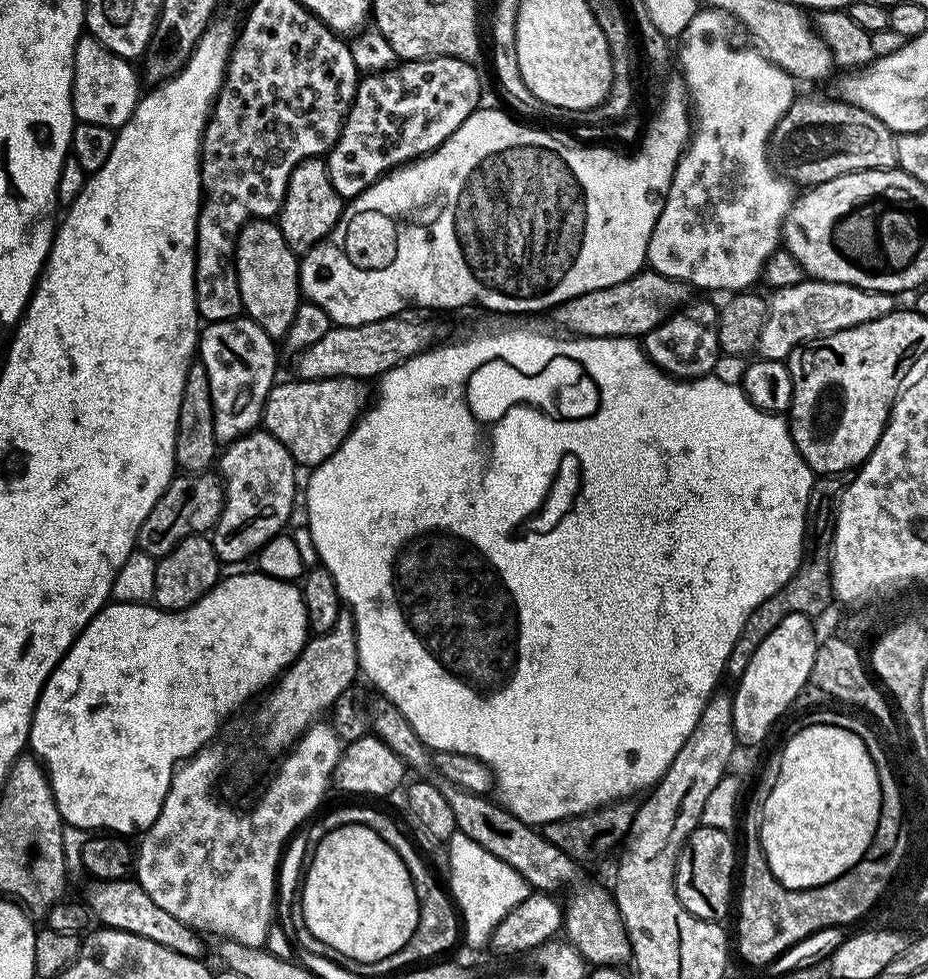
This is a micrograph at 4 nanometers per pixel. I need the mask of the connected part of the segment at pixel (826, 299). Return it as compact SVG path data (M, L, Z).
M805 278L798 286L786 286L775 289L768 300L768 317L762 326L760 340L756 344L756 352L766 360L787 361L788 356L799 344L808 340L816 340L819 336L829 336L838 330L846 330L850 326L858 326L862 322L870 322L890 314L897 307L897 297L891 292L871 292L858 286L839 284Z

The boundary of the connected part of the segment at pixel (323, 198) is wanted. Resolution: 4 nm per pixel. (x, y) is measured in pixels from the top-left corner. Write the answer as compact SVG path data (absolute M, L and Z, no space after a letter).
M309 158L302 161L290 174L284 204L278 213L278 223L290 250L303 254L309 252L319 240L326 238L344 213L345 203L338 190L334 190L334 182L330 182L328 166L323 159Z

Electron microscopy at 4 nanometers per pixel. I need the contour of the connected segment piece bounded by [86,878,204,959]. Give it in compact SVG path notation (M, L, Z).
M132 878L123 880L97 881L88 892L86 899L89 911L100 918L103 927L118 928L128 933L141 934L150 941L158 942L167 949L177 950L187 957L201 959L203 957L203 940L195 929L178 922L172 914L162 910L160 906Z

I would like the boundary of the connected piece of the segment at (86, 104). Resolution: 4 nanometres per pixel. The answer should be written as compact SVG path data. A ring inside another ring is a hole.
M91 34L81 35L74 50L74 82L72 83L72 105L77 121L82 124L106 126L118 130L136 109L136 101L142 95L141 81L129 61L114 54Z

